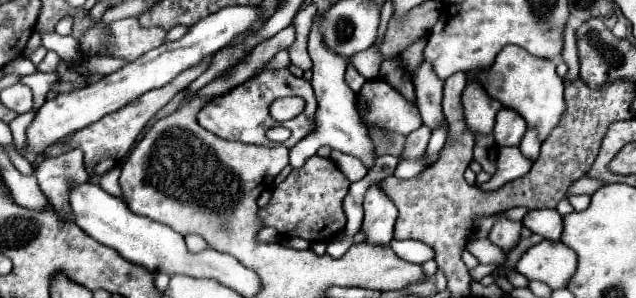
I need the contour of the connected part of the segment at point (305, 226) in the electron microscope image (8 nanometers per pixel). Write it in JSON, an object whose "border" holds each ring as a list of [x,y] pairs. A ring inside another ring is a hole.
{"border":[[[312,155],[300,169],[292,173],[274,189],[270,203],[260,209],[260,219],[266,227],[276,227],[280,235],[302,237],[310,243],[328,241],[346,225],[346,215],[342,211],[342,201],[348,193],[350,181],[342,175],[336,165],[324,157]],[[324,231],[324,237],[322,237]]]}

